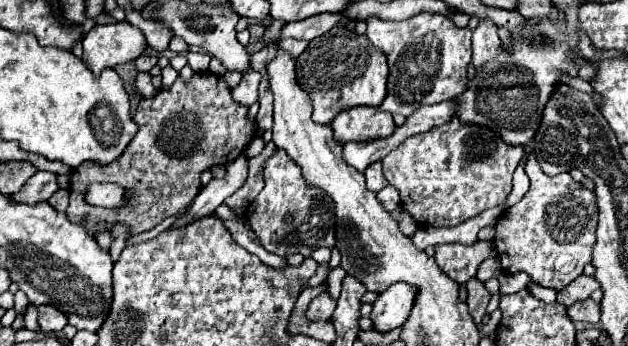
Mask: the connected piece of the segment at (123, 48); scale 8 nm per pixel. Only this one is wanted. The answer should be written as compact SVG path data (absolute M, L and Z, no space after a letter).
M127 21L95 25L83 39L83 61L97 73L137 59L145 47L145 35Z

